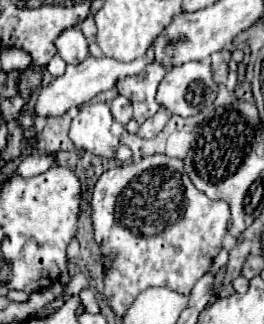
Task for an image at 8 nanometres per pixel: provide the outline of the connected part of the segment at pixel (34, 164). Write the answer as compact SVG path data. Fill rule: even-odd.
M30 154L30 156L24 156L22 158L22 162L18 164L16 172L20 176L24 176L24 178L36 176L36 174L46 172L54 162L56 162L56 156L54 154Z

